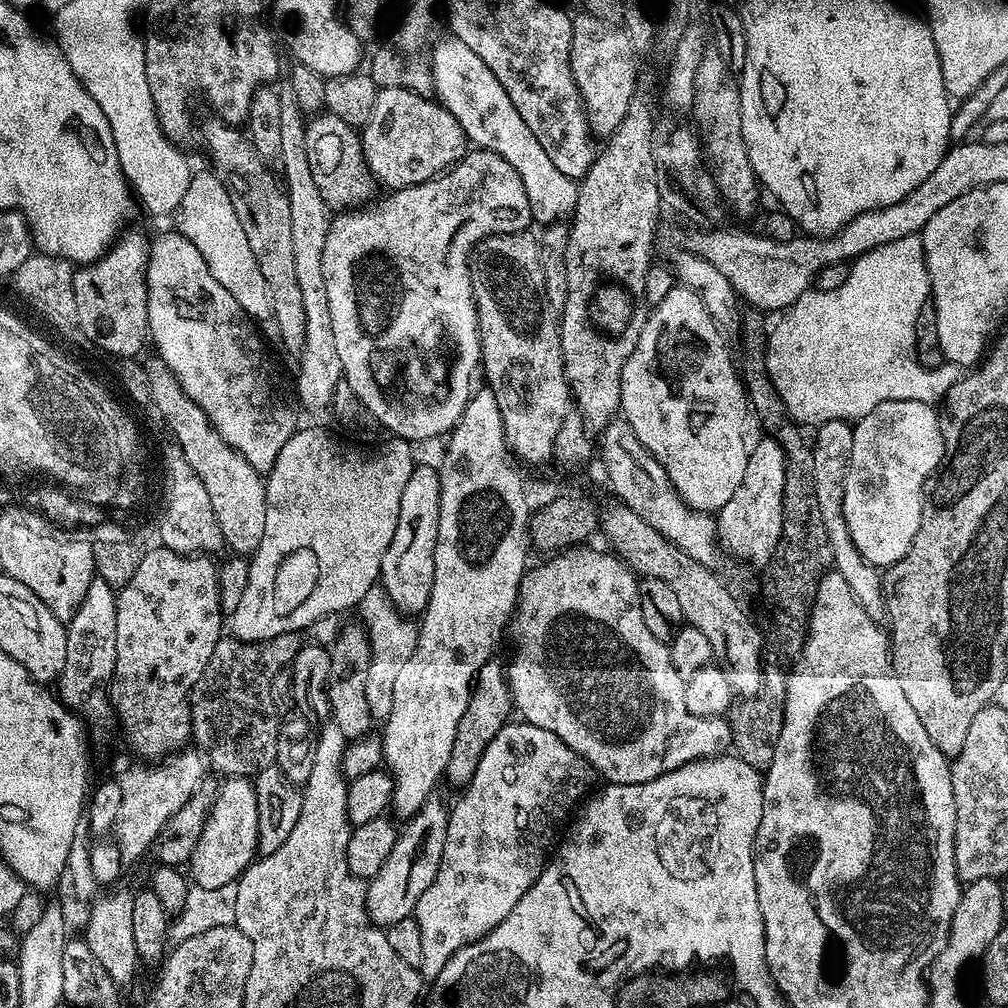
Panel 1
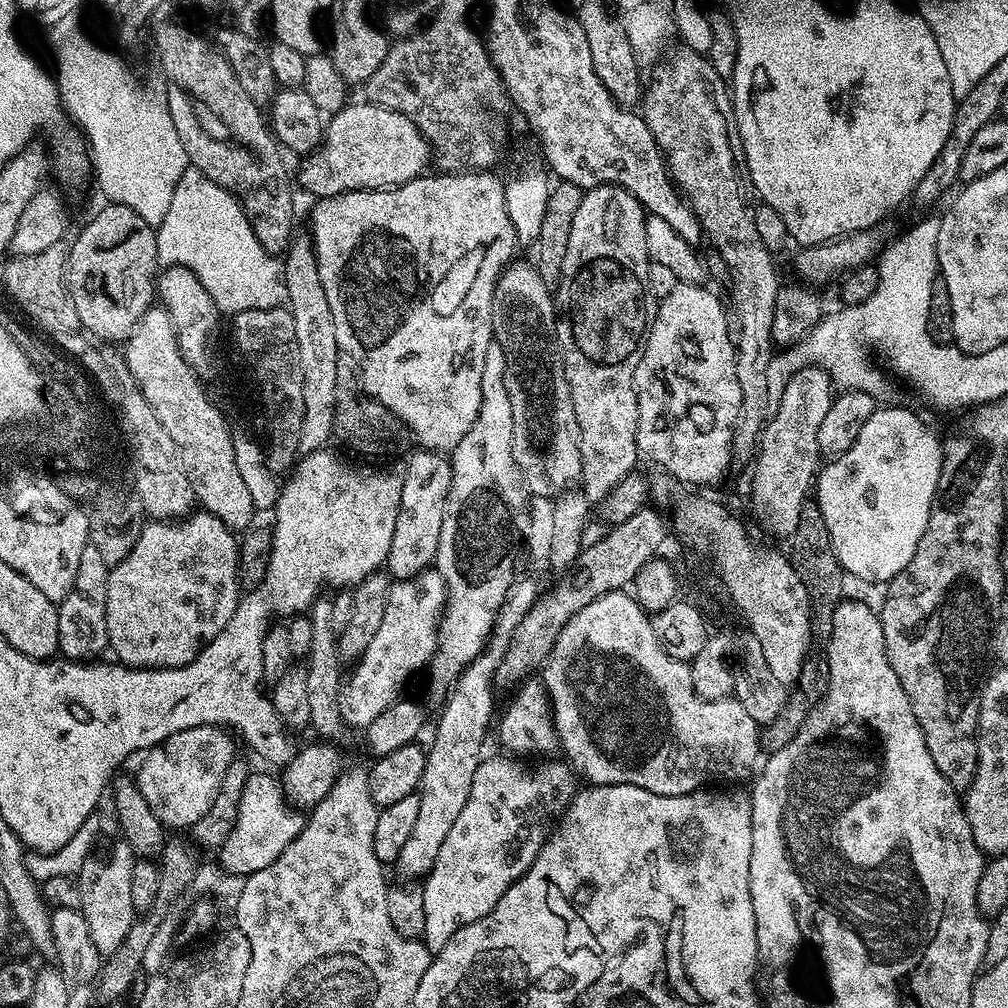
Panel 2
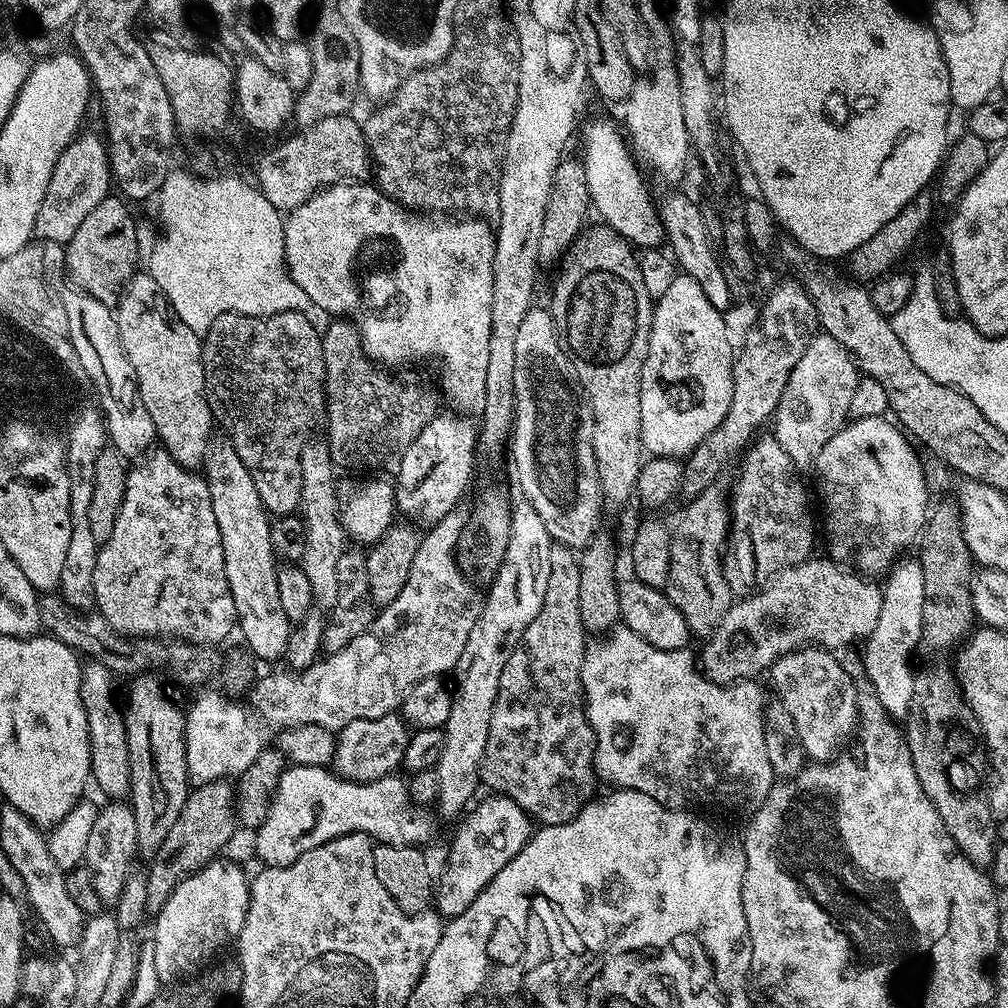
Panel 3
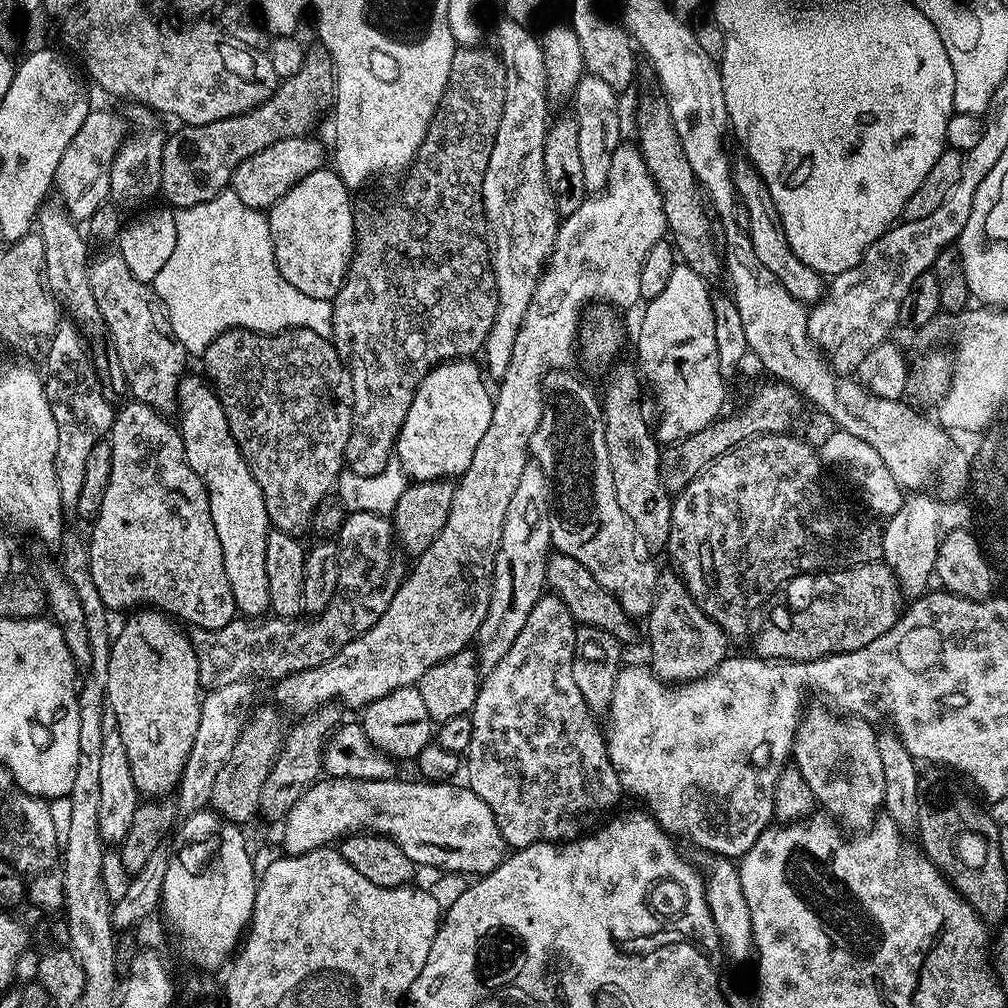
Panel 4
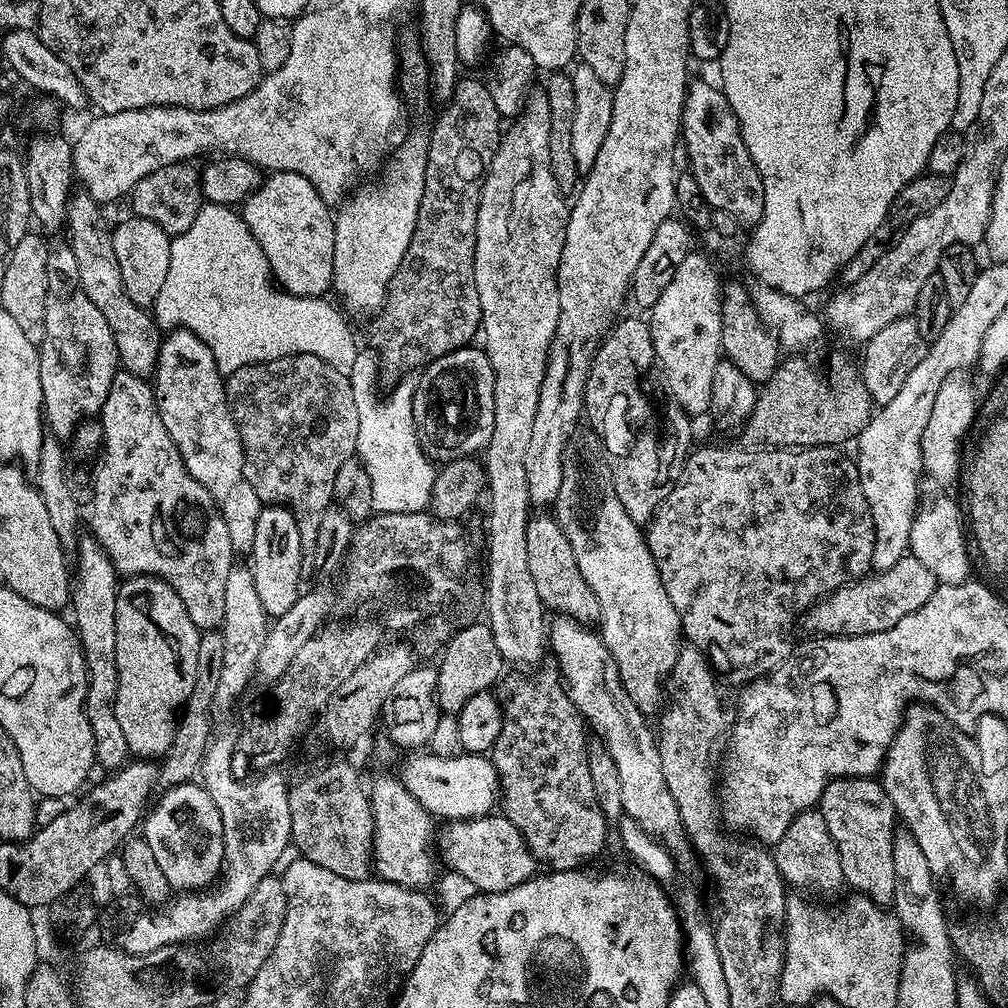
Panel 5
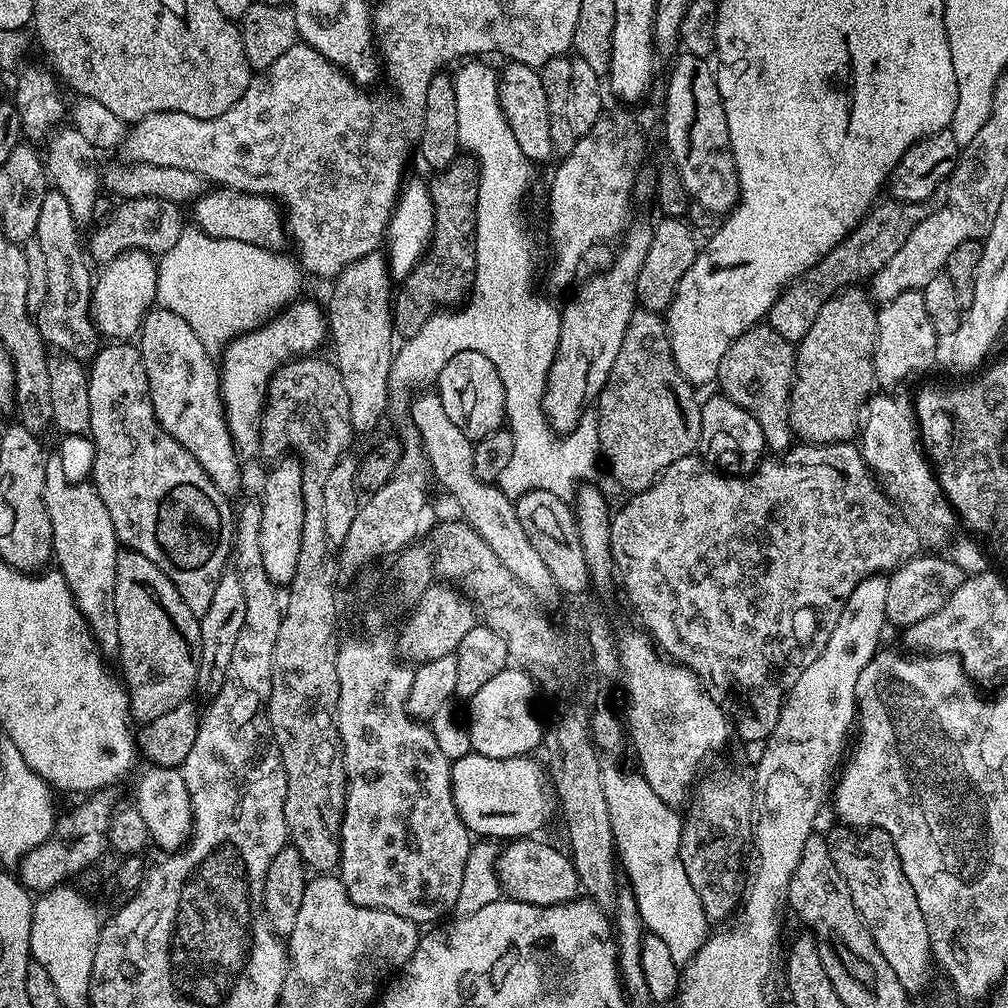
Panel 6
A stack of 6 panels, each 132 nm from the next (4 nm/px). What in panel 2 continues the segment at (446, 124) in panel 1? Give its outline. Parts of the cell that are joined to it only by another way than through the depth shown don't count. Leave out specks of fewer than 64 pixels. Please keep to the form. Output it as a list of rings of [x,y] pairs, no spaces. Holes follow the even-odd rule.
[[[363,102],[364,104],[349,103],[342,111],[335,113],[331,117],[332,121],[327,121],[324,134],[320,142],[320,147],[315,152],[309,152],[303,157],[300,164],[300,184],[312,195],[312,198],[323,198],[326,196],[336,196],[340,192],[362,192],[365,190],[375,190],[378,188],[395,188],[398,184],[410,182],[415,176],[425,175],[427,164],[430,164],[430,149],[428,139],[420,133],[418,128],[404,114],[398,114],[389,108],[383,108],[380,104]]]

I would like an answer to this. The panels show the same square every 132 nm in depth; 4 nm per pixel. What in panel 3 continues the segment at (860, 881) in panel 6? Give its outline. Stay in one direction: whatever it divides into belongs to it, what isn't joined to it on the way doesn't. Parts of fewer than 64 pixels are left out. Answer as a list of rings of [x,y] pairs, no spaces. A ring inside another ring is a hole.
[[[805,646],[797,650],[796,652],[787,652],[782,658],[778,658],[772,663],[770,669],[770,677],[772,676],[772,684],[776,687],[779,703],[783,704],[785,712],[790,714],[790,718],[794,718],[794,726],[798,729],[798,738],[800,739],[800,745],[804,748],[805,757],[812,762],[828,762],[833,759],[841,751],[840,743],[844,739],[851,737],[855,733],[858,727],[858,691],[856,692],[856,684],[848,677],[848,672],[835,660],[833,653],[829,649],[819,646]]]

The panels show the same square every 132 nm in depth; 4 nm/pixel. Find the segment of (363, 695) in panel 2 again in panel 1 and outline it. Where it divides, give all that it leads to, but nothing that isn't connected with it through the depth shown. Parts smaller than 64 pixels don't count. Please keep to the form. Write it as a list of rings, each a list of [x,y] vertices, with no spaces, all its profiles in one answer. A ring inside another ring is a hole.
[[[379,586],[366,590],[358,605],[359,612],[359,619],[368,632],[368,641],[372,647],[372,661],[368,664],[366,678],[366,702],[370,706],[373,721],[383,722],[390,714],[390,702],[394,702],[394,681],[398,679],[406,658],[414,654],[418,628],[415,623],[408,621],[411,619],[405,613],[392,604],[386,590]]]

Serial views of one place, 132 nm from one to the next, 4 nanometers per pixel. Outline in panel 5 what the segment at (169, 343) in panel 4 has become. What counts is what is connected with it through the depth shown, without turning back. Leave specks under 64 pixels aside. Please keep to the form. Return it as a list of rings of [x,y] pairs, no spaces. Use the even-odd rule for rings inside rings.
[[[77,191],[69,200],[67,232],[66,242],[74,250],[74,259],[78,261],[78,278],[82,282],[82,290],[86,290],[86,298],[90,298],[90,302],[94,302],[98,310],[102,310],[106,322],[110,322],[123,371],[145,378],[151,377],[156,371],[156,359],[162,339],[161,329],[143,307],[136,305],[127,296],[117,255],[114,254],[112,232],[104,222],[100,204],[89,192]]]

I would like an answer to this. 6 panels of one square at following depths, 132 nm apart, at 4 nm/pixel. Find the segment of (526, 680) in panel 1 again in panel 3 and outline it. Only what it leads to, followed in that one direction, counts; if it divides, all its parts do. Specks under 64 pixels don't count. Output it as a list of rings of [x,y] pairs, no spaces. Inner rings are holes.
[[[617,626],[612,629],[611,632],[607,633],[606,638],[601,644],[587,645],[586,651],[584,653],[584,661],[582,662],[582,670],[580,671],[580,681],[582,682],[582,690],[584,691],[584,712],[588,716],[588,721],[590,726],[594,730],[596,735],[596,753],[592,761],[596,767],[597,777],[601,781],[604,780],[608,786],[615,786],[617,789],[623,790],[629,788],[635,792],[641,792],[646,794],[650,798],[654,798],[659,804],[665,804],[667,808],[678,808],[683,809],[685,806],[696,806],[692,804],[705,804],[708,808],[725,808],[728,812],[745,812],[745,814],[751,814],[757,812],[760,808],[761,802],[764,800],[764,793],[766,791],[766,783],[764,784],[764,776],[766,777],[766,765],[768,759],[766,758],[766,738],[764,737],[764,710],[766,707],[766,699],[764,700],[764,692],[762,689],[756,685],[757,681],[755,679],[749,678],[747,680],[738,680],[735,684],[715,684],[712,680],[707,680],[705,678],[703,671],[698,667],[698,660],[695,655],[691,656],[691,651],[679,648],[678,650],[658,650],[654,646],[650,646],[650,642],[646,642],[646,638],[638,638],[638,634],[634,634],[634,630],[623,626]]]

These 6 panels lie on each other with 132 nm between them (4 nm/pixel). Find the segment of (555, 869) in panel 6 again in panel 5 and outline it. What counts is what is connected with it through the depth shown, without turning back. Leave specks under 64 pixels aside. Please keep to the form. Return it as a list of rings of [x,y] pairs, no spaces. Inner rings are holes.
[[[503,814],[476,816],[473,820],[447,821],[439,829],[438,842],[443,863],[445,860],[448,863],[445,865],[451,871],[470,878],[477,893],[510,890],[523,880],[531,880],[538,868],[532,851],[524,841],[524,835]]]

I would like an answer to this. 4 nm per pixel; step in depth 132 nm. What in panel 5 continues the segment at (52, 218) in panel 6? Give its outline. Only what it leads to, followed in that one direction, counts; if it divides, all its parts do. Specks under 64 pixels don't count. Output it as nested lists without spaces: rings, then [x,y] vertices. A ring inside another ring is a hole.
[[[67,242],[53,243],[46,258],[46,334],[38,345],[40,354],[40,381],[42,382],[43,419],[51,435],[61,442],[71,441],[79,424],[89,418],[99,417],[102,406],[106,402],[106,394],[110,394],[110,382],[114,382],[114,374],[121,367],[120,355],[114,342],[114,334],[110,330],[110,322],[106,322],[102,310],[86,298],[86,290],[82,290],[82,282],[78,278],[78,261],[74,259],[74,250]]]

